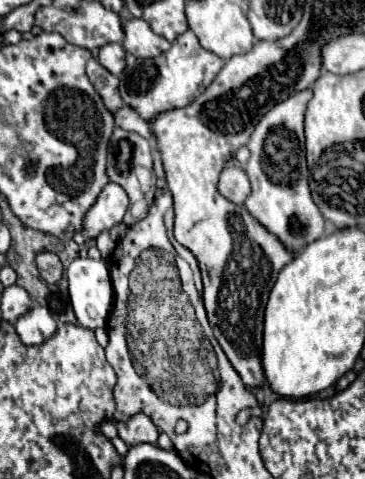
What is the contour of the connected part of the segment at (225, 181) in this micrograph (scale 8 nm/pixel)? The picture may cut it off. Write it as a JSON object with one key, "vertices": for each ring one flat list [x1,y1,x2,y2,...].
{"vertices":[[225,166,225,168,221,170,217,188,219,188,219,192,221,192,227,200,231,200,231,202,235,202,235,204,243,204,245,198,249,196,249,192,251,192,247,174,245,174,243,168,239,168,239,166]]}

